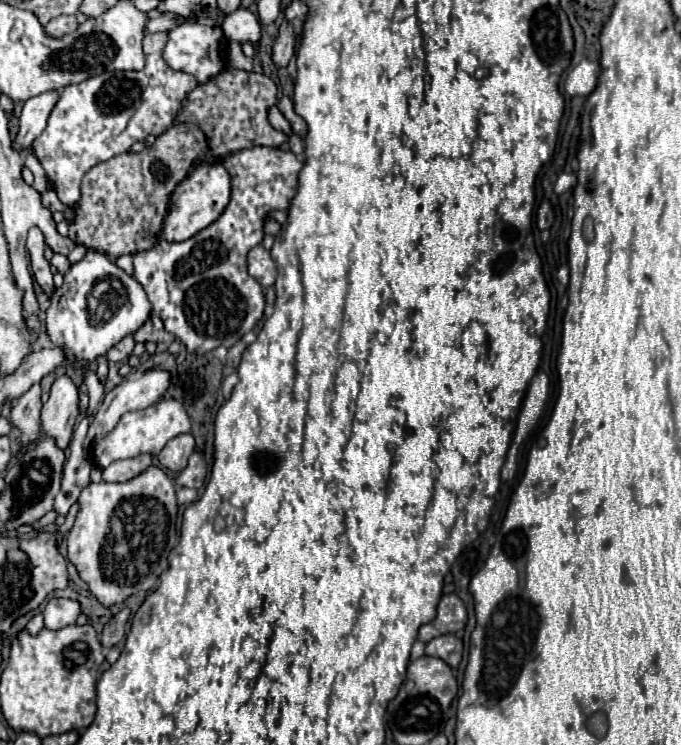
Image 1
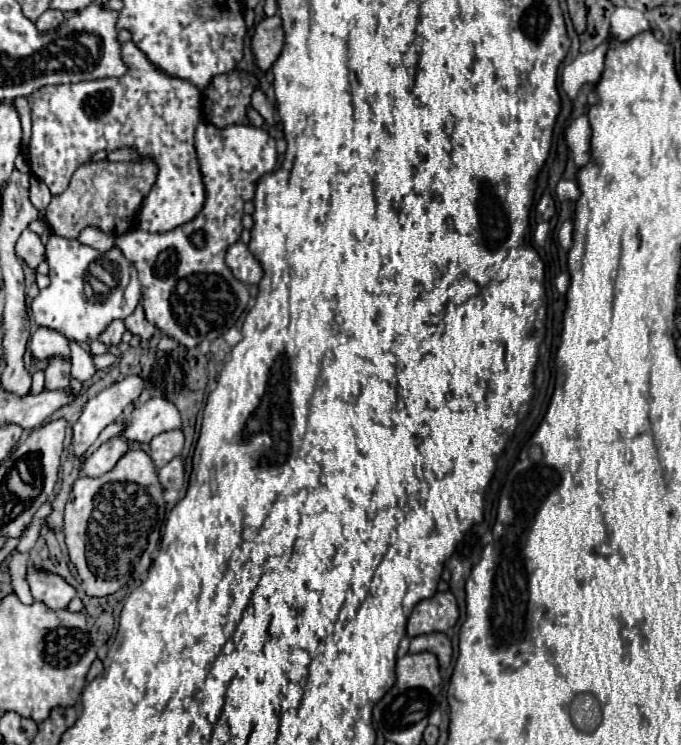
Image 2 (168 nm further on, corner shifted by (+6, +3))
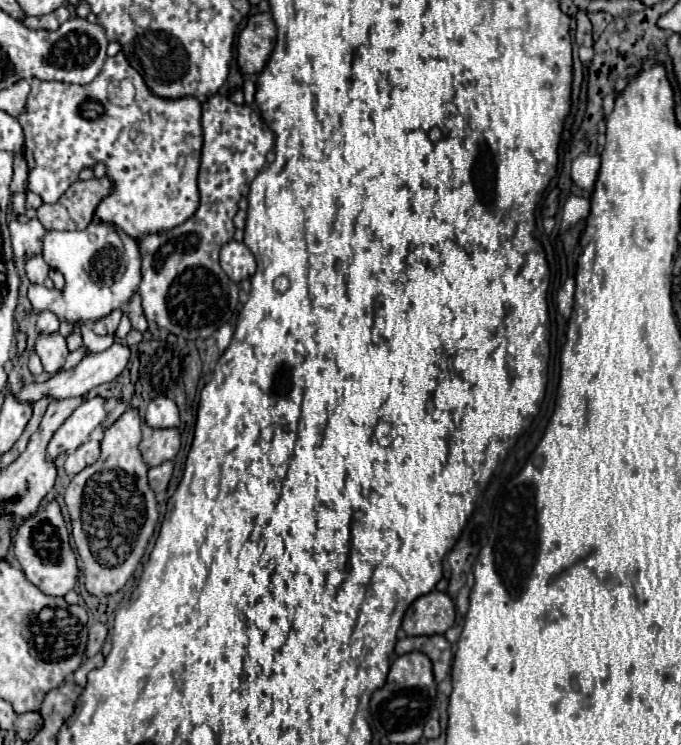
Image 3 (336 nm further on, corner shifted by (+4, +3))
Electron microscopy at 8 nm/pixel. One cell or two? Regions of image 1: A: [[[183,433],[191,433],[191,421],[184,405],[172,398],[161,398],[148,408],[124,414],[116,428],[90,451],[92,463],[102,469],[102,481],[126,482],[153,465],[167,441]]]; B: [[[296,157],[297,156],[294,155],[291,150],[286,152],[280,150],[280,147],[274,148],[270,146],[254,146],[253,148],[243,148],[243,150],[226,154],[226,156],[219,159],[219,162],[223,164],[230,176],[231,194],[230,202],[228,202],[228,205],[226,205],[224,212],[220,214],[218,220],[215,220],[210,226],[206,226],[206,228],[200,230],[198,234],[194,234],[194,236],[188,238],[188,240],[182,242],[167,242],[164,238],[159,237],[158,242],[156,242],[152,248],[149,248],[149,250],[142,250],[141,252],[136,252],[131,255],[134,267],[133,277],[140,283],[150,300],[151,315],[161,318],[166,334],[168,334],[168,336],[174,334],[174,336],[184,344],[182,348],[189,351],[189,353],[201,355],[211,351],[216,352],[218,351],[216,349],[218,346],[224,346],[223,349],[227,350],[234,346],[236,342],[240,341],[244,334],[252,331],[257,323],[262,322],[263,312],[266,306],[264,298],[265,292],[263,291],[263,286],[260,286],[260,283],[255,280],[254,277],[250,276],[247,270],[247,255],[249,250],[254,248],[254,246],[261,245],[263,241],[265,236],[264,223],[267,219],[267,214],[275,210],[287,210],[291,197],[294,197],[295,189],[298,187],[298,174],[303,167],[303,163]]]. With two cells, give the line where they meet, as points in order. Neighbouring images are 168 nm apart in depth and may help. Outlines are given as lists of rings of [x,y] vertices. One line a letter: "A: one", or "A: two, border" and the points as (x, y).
A: two, border (155, 458), (149, 453), (141, 453), (115, 459), (102, 469)
B: one

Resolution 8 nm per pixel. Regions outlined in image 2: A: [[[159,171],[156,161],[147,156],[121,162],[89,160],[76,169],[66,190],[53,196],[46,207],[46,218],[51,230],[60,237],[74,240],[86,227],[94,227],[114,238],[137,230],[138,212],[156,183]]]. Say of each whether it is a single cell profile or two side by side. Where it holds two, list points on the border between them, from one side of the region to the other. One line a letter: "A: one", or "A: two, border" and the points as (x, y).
A: one

